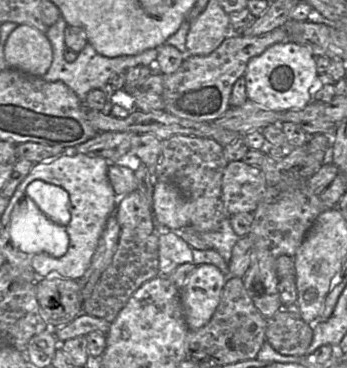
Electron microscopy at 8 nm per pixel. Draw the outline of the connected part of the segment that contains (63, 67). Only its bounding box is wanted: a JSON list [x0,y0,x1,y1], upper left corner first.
[42,16,158,103]

